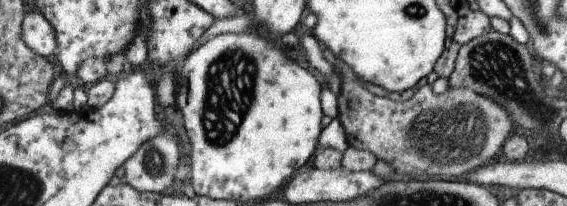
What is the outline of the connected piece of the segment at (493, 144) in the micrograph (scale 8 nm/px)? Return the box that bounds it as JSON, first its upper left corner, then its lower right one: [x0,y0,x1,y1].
[334,57,513,179]

